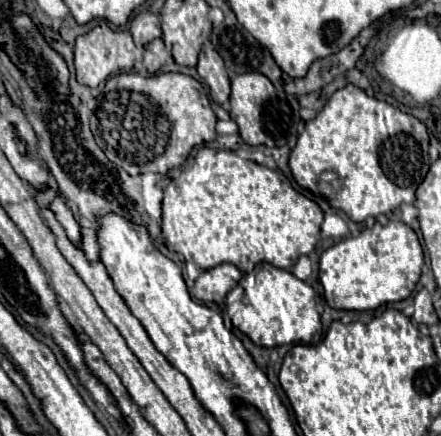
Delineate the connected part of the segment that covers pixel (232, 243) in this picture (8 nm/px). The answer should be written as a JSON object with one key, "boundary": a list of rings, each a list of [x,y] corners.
{"boundary":[[[204,147],[196,153],[194,165],[186,167],[178,179],[172,179],[164,189],[162,201],[162,237],[164,243],[174,249],[186,249],[192,259],[210,269],[220,263],[232,263],[240,271],[250,273],[256,263],[270,263],[280,269],[292,267],[300,255],[308,255],[320,239],[320,223],[324,219],[322,209],[312,199],[298,193],[288,177],[280,171],[272,171],[254,161],[240,159],[232,151],[218,151]]]}

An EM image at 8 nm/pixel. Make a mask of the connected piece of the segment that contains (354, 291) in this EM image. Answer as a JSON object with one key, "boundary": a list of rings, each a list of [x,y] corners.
{"boundary":[[[376,223],[372,229],[364,229],[358,237],[346,237],[322,253],[320,283],[324,285],[326,303],[332,309],[368,311],[380,307],[382,303],[406,299],[420,279],[422,265],[422,245],[406,223]]]}

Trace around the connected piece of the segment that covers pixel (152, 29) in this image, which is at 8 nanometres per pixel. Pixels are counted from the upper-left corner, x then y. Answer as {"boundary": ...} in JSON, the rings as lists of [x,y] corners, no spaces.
{"boundary":[[[150,11],[138,13],[130,23],[130,33],[132,33],[134,43],[138,47],[146,47],[150,41],[154,41],[156,37],[162,35],[162,31],[160,31],[160,15],[150,13]]]}

